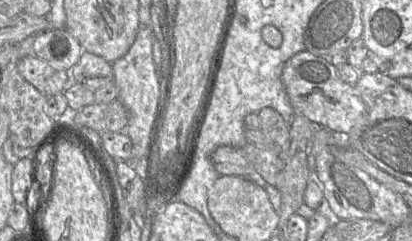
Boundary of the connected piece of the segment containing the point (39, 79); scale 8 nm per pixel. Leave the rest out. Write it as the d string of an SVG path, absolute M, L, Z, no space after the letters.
M35 55L21 58L16 71L45 97L52 97L67 89L67 71L56 70Z

